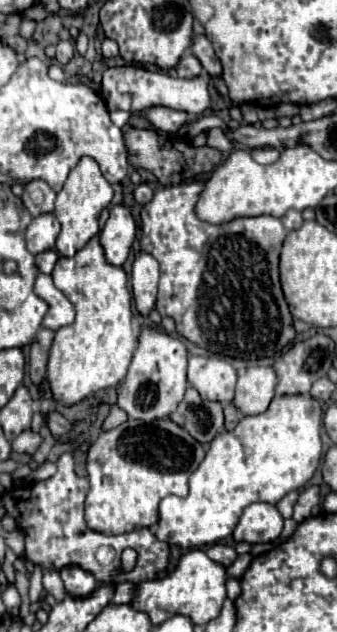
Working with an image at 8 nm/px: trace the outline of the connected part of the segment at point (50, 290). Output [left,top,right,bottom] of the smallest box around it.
[35,274,75,330]

